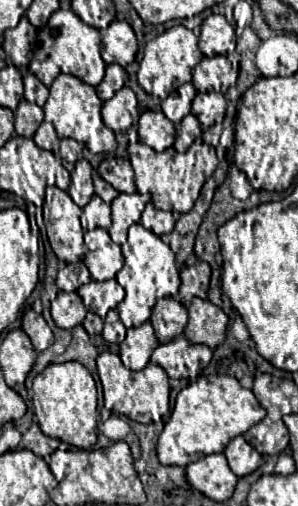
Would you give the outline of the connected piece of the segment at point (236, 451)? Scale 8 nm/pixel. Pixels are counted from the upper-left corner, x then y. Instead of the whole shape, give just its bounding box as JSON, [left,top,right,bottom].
[225,436,263,478]

